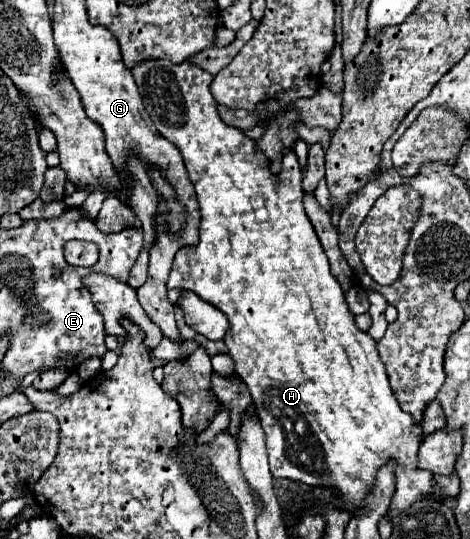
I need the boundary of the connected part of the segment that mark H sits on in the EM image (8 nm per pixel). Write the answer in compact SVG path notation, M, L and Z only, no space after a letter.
M143 59L139 63L135 63L135 67L131 69L133 73L133 79L139 87L139 93L145 101L145 109L149 113L149 117L153 119L155 127L159 129L159 133L169 139L183 155L185 159L185 167L187 167L187 173L191 177L191 183L195 187L195 195L197 195L197 201L199 201L199 211L201 211L201 223L199 223L199 243L189 247L189 249L179 249L177 255L175 255L175 261L173 261L173 267L171 267L171 273L169 273L169 281L167 281L167 287L173 289L173 287L179 287L179 289L187 289L187 291L193 291L197 293L203 301L215 305L219 311L223 311L231 323L227 335L223 337L227 349L229 349L229 355L231 359L235 361L235 373L239 373L239 377L247 383L249 391L251 391L251 397L253 397L253 403L255 403L255 411L261 419L261 427L265 431L265 441L267 441L267 453L269 453L269 467L271 467L271 475L273 477L289 477L289 479L295 479L295 481L303 481L307 485L321 485L321 487L335 487L341 495L343 495L343 509L349 511L351 515L355 515L355 511L361 507L363 503L363 497L365 493L371 489L371 483L375 483L375 473L377 469L389 461L389 459L395 459L397 461L397 469L395 469L395 479L397 479L397 491L393 495L393 501L391 501L391 509L389 509L389 517L393 515L399 515L401 511L405 511L411 503L419 501L423 495L427 495L433 487L433 475L429 471L423 471L417 467L417 449L419 449L419 443L423 439L421 435L421 427L417 427L413 423L413 417L409 413L405 413L391 387L389 387L389 379L387 379L387 371L385 371L385 365L377 353L377 347L375 347L375 339L357 329L355 323L351 321L353 319L353 313L347 309L347 303L345 303L345 295L343 295L343 289L341 285L337 283L337 279L331 275L329 271L329 261L325 257L325 251L317 239L317 233L311 225L311 221L307 219L305 215L305 209L303 209L303 203L301 203L301 197L303 197L303 189L301 189L301 167L299 167L299 161L297 161L297 155L293 149L287 149L283 159L281 159L281 171L275 175L271 171L271 163L269 159L255 147L255 141L251 137L247 137L241 129L237 127L229 127L223 123L223 119L219 117L219 111L217 111L217 103L213 99L213 95L209 93L209 85L213 81L213 75L197 65L193 65L191 61L183 61L179 65L173 65L169 59Z

